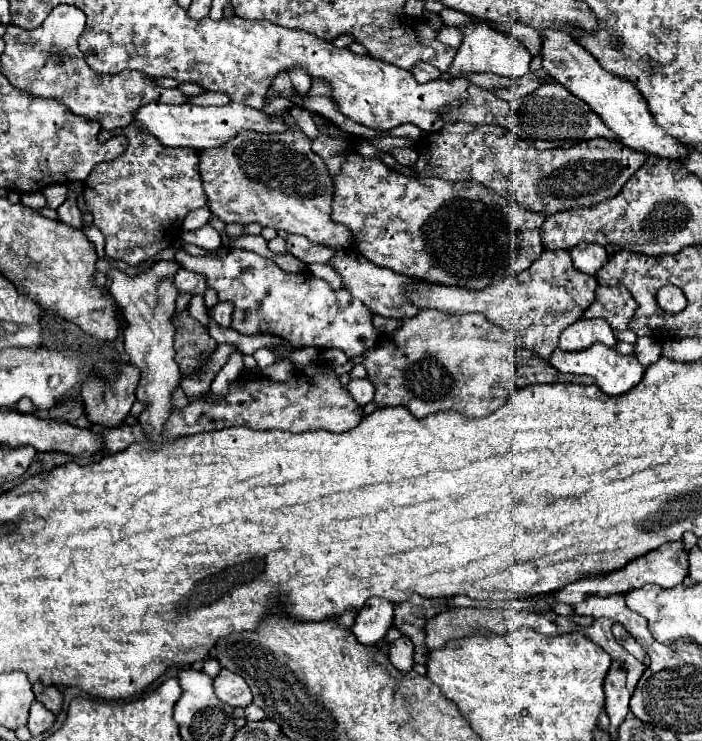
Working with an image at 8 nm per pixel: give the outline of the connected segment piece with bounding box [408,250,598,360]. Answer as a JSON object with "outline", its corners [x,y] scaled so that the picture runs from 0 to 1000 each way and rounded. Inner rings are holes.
{"outline":[[[775,337],[755,362],[738,367],[735,372],[715,375],[689,391],[595,378],[595,383],[581,397],[593,416],[621,416],[638,424],[684,421],[704,437],[712,437],[718,445],[732,448],[738,470],[758,472],[761,478],[781,486],[781,480],[795,470],[798,451],[846,408],[849,383],[849,372],[829,370],[818,362],[806,337]]]}

